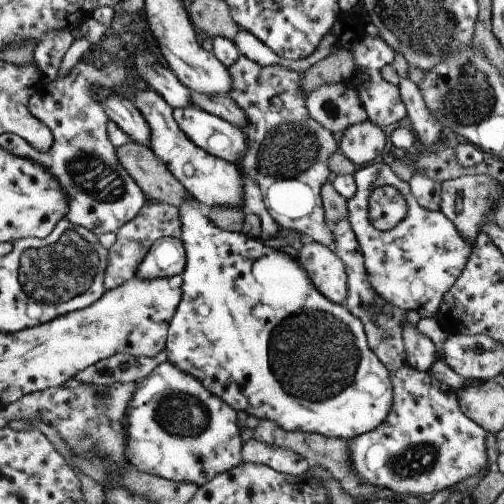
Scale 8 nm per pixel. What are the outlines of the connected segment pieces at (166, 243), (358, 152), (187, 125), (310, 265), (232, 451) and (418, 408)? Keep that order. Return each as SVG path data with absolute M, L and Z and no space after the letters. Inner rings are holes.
M162 237L156 240L146 253L136 277L140 280L161 279L181 275L187 256L182 239Z
M364 121L348 127L341 137L339 150L352 162L363 168L376 160L386 146L386 135L372 121Z
M194 103L173 109L173 115L178 126L196 146L225 161L239 164L239 158L247 147L247 138L241 128Z
M314 240L306 241L297 247L296 257L328 300L344 304L348 292L346 269L332 248Z
M172 363L159 364L146 379L139 381L129 412L124 422L127 433L125 457L128 464L140 472L162 477L175 483L206 484L215 476L236 468L243 460L242 429L238 426L237 412L219 396L208 392L207 388L193 376L182 372Z
M406 364L389 375L393 403L388 416L380 426L347 441L352 470L368 485L398 497L414 495L428 498L471 477L481 479L486 476L489 472L488 432L462 412L455 390L436 380L429 370L419 371Z

